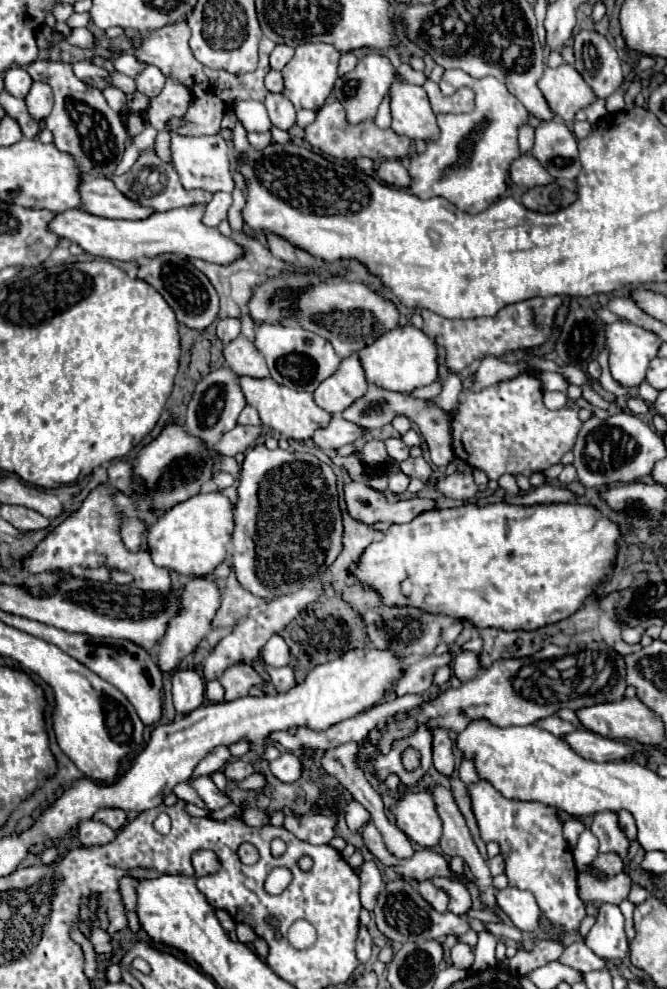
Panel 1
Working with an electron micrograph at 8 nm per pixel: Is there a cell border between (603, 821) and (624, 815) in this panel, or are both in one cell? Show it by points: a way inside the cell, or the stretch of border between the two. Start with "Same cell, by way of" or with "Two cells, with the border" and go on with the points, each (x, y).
Two cells, with the border (618, 813), (619, 825), (622, 827), (622, 830), (624, 831), (624, 834), (626, 834), (626, 836), (628, 837), (629, 841)

